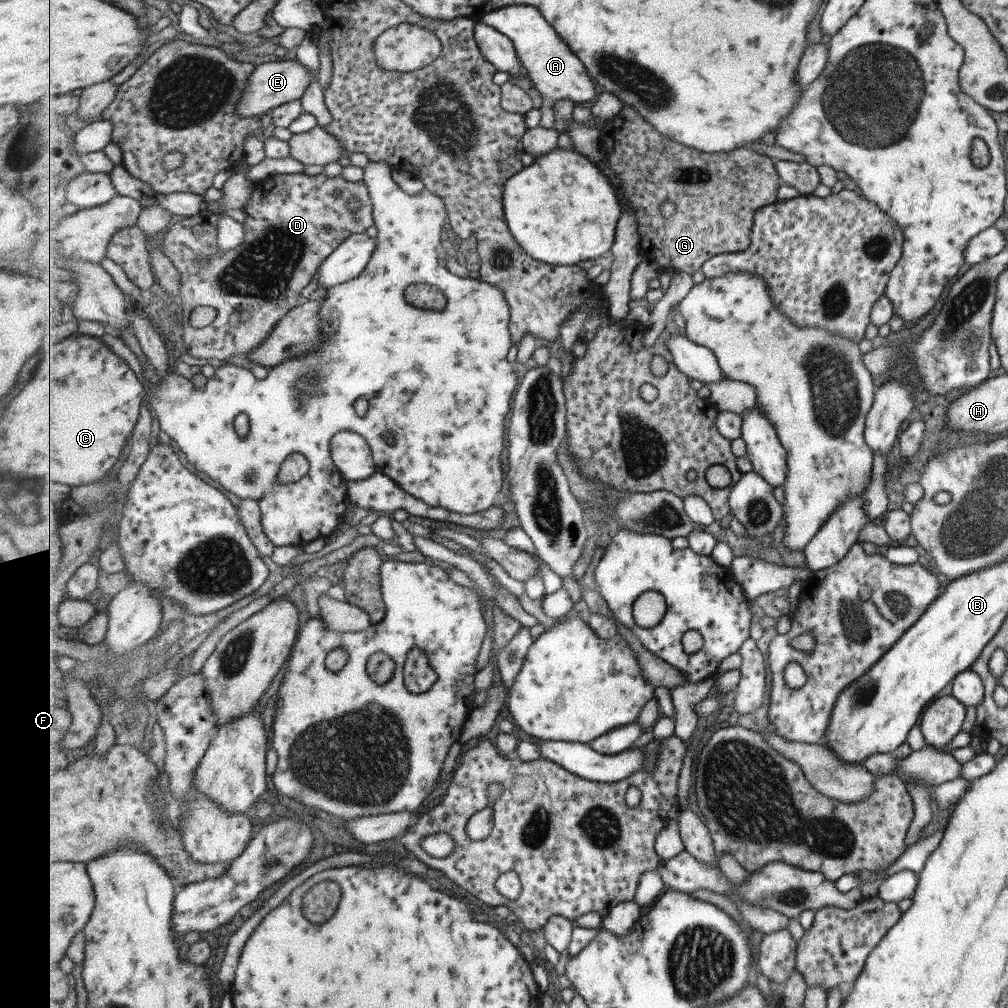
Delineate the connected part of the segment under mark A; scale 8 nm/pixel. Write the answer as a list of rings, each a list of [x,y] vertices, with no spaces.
[[[513,5],[494,10],[481,17],[482,21],[494,26],[499,32],[506,34],[516,46],[522,65],[529,72],[529,77],[542,97],[542,119],[540,126],[553,129],[555,112],[553,106],[568,98],[575,104],[591,102],[598,98],[597,83],[590,75],[583,61],[570,49],[561,35],[536,6]]]

